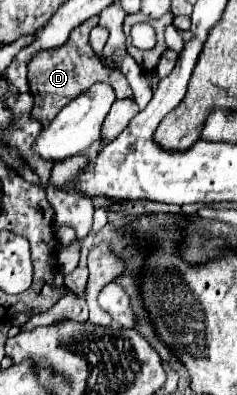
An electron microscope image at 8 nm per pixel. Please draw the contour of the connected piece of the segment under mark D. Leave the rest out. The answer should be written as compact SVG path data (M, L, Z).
M98 16L88 18L82 26L78 26L78 28L72 30L70 40L66 42L66 46L60 46L56 50L42 50L28 64L30 94L34 96L32 116L38 118L42 124L48 124L62 110L62 106L66 106L70 100L74 100L76 96L80 96L82 92L86 92L96 82L108 82L114 88L116 98L120 98L120 100L122 98L134 98L134 94L132 94L132 90L130 90L124 74L106 68L100 62L100 58L96 56L96 52L92 50L90 42L88 42L88 36L90 36L90 30L96 24L98 24Z

